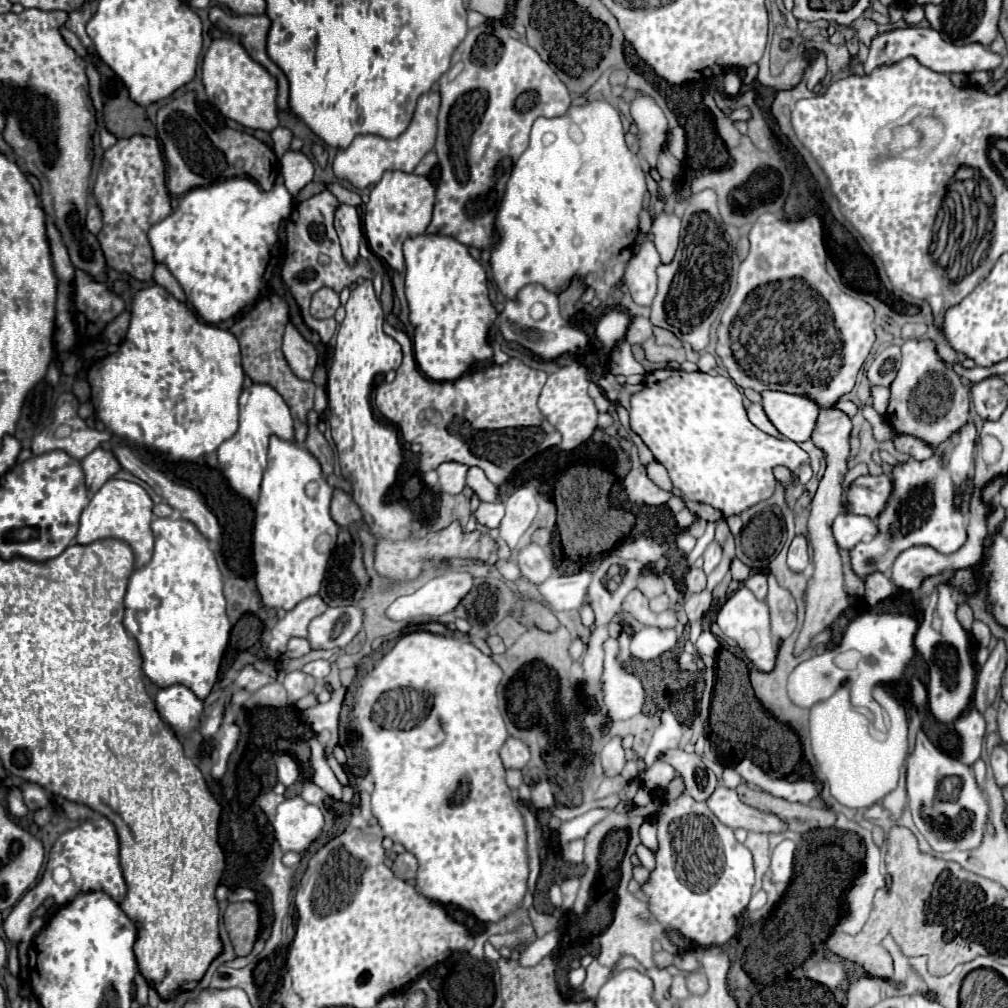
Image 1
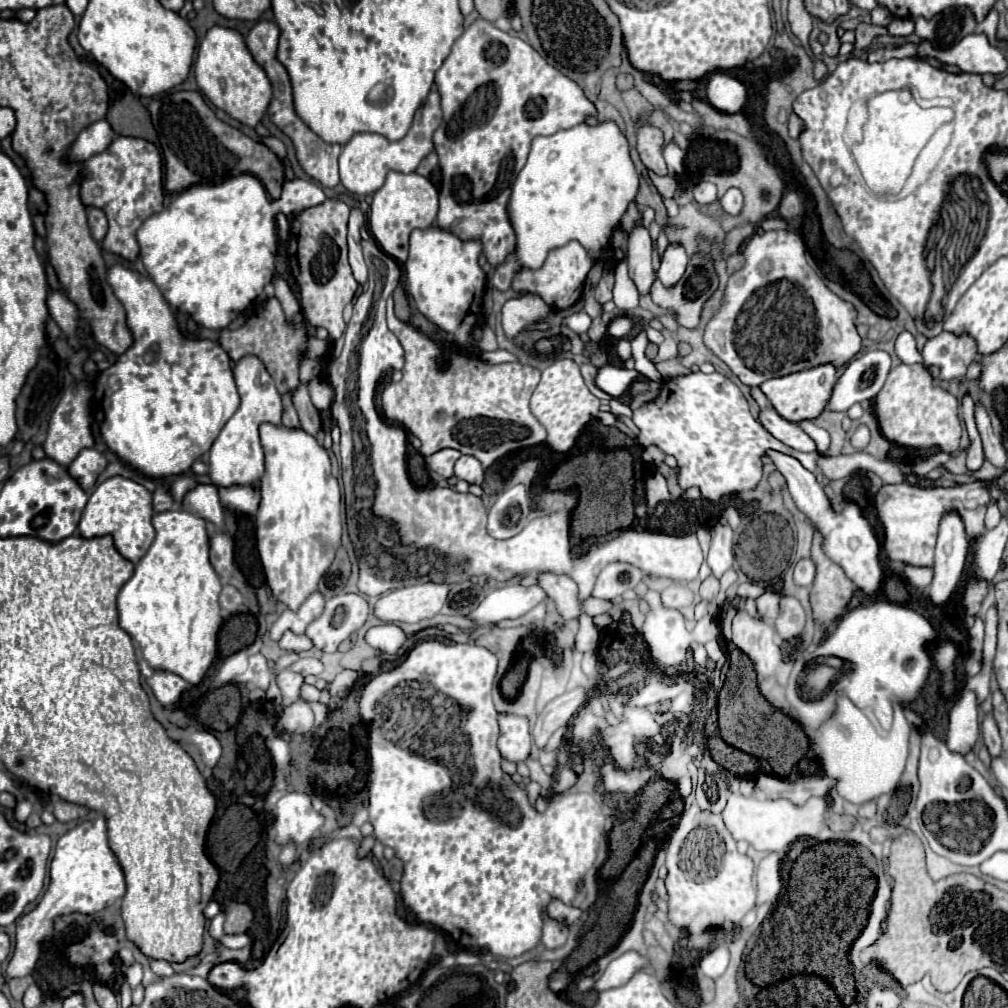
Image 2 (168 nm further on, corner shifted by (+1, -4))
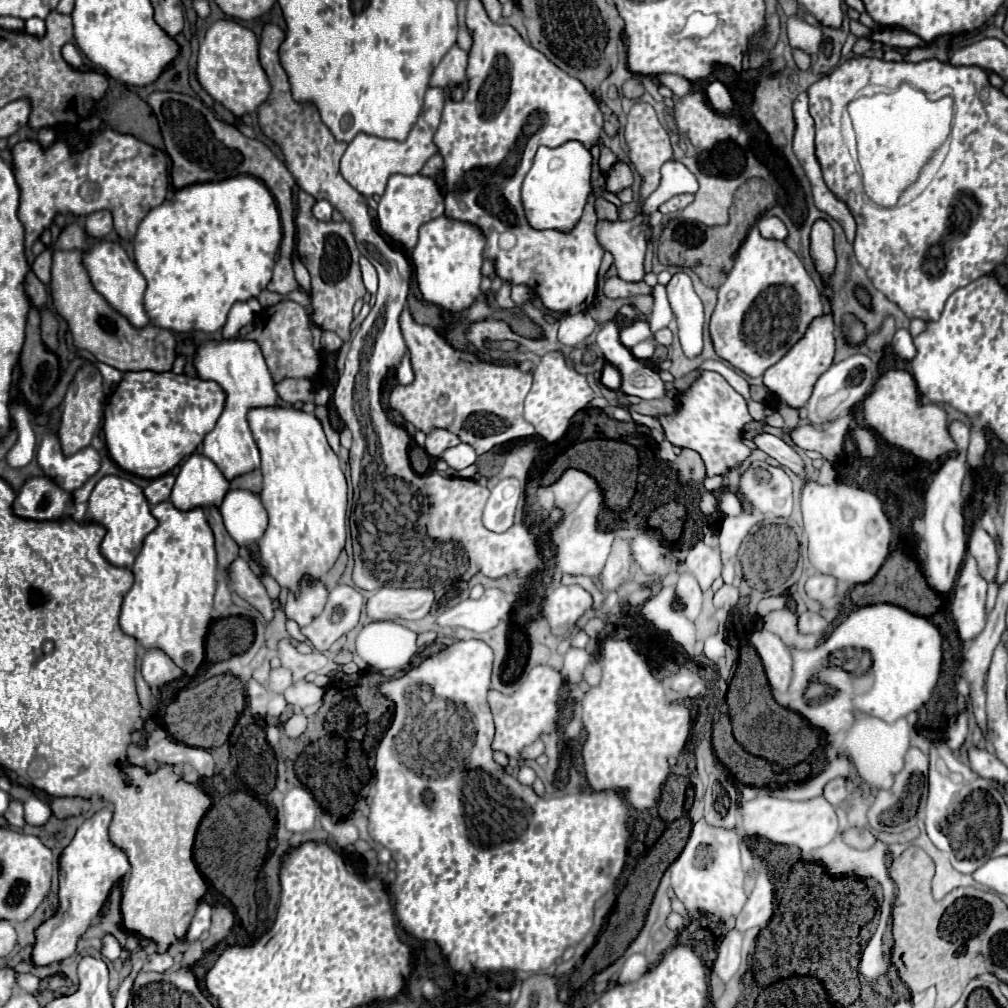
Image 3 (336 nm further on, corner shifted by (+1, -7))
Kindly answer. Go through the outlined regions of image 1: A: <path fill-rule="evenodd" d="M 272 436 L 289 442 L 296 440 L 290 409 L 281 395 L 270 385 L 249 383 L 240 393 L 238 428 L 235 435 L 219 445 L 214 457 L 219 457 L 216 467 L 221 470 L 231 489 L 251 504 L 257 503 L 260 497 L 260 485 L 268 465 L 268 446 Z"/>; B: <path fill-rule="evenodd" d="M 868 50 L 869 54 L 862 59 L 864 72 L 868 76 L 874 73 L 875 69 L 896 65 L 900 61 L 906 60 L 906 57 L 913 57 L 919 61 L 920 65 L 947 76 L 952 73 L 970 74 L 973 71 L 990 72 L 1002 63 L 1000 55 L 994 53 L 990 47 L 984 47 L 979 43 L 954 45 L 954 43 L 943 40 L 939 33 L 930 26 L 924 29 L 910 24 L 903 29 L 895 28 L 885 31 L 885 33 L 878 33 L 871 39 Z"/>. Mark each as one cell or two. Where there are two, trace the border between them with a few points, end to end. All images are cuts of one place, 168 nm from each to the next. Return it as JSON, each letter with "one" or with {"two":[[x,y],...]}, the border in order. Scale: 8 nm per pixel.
{"A":"one","B":"one"}

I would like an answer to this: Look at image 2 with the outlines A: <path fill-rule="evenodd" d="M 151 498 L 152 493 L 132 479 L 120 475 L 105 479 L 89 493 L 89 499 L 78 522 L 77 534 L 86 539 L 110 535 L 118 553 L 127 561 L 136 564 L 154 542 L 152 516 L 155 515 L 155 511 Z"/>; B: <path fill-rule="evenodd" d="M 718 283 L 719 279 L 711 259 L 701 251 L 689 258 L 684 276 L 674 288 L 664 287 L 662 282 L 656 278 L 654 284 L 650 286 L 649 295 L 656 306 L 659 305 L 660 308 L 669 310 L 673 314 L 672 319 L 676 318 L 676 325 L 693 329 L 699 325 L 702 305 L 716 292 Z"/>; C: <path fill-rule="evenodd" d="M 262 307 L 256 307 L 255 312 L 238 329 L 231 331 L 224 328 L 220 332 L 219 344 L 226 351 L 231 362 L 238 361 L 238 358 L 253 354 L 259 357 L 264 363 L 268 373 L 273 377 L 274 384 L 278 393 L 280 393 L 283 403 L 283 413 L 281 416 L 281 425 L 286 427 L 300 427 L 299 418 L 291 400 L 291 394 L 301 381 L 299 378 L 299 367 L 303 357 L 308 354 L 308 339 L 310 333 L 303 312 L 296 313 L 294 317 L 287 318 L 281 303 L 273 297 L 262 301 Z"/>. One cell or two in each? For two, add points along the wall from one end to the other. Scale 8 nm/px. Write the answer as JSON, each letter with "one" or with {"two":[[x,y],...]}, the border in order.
{"A":"one","B":"one","C":"one"}

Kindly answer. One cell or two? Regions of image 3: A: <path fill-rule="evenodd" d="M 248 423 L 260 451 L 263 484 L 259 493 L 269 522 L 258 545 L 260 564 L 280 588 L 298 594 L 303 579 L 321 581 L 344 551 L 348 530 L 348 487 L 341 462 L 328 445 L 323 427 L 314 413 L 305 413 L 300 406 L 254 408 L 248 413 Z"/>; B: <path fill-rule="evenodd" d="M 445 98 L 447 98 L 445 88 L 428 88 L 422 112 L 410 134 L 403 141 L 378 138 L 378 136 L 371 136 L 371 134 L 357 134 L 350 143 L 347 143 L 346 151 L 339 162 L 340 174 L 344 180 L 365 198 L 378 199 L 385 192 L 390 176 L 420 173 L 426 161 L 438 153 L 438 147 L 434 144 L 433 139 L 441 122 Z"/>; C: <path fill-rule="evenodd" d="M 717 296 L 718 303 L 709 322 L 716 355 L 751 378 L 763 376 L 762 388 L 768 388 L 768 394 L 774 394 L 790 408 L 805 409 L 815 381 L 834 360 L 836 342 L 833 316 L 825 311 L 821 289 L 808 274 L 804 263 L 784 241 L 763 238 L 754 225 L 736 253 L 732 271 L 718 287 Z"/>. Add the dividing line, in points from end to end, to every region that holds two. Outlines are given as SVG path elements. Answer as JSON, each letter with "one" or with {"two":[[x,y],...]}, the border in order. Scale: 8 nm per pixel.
{"A":"one","B":"one","C":{"two":[[825,311],[809,324],[798,341],[778,361],[771,365],[763,375]]}}

